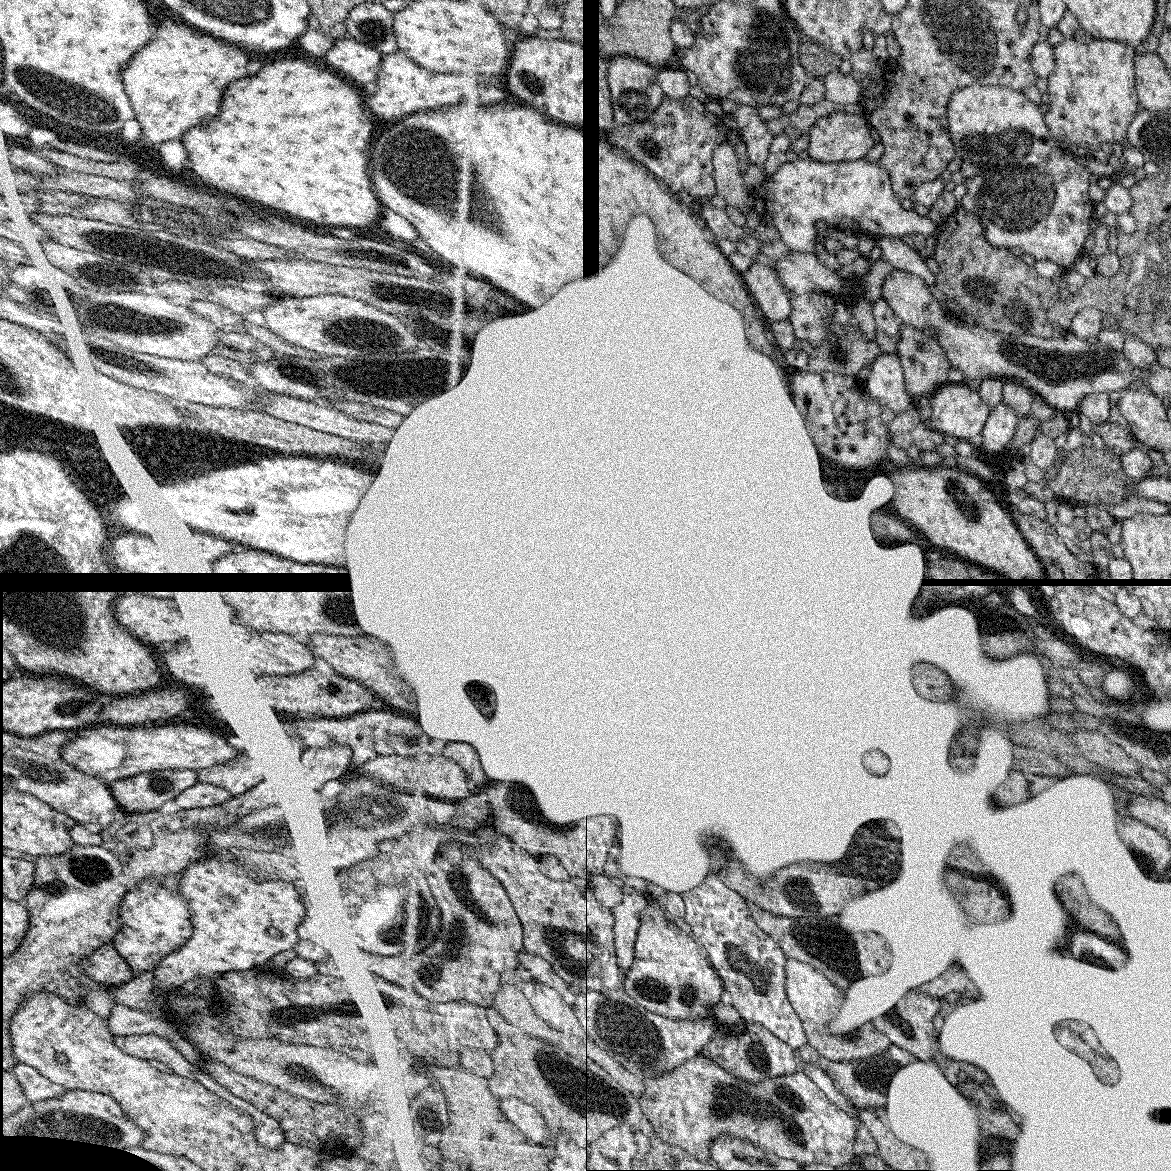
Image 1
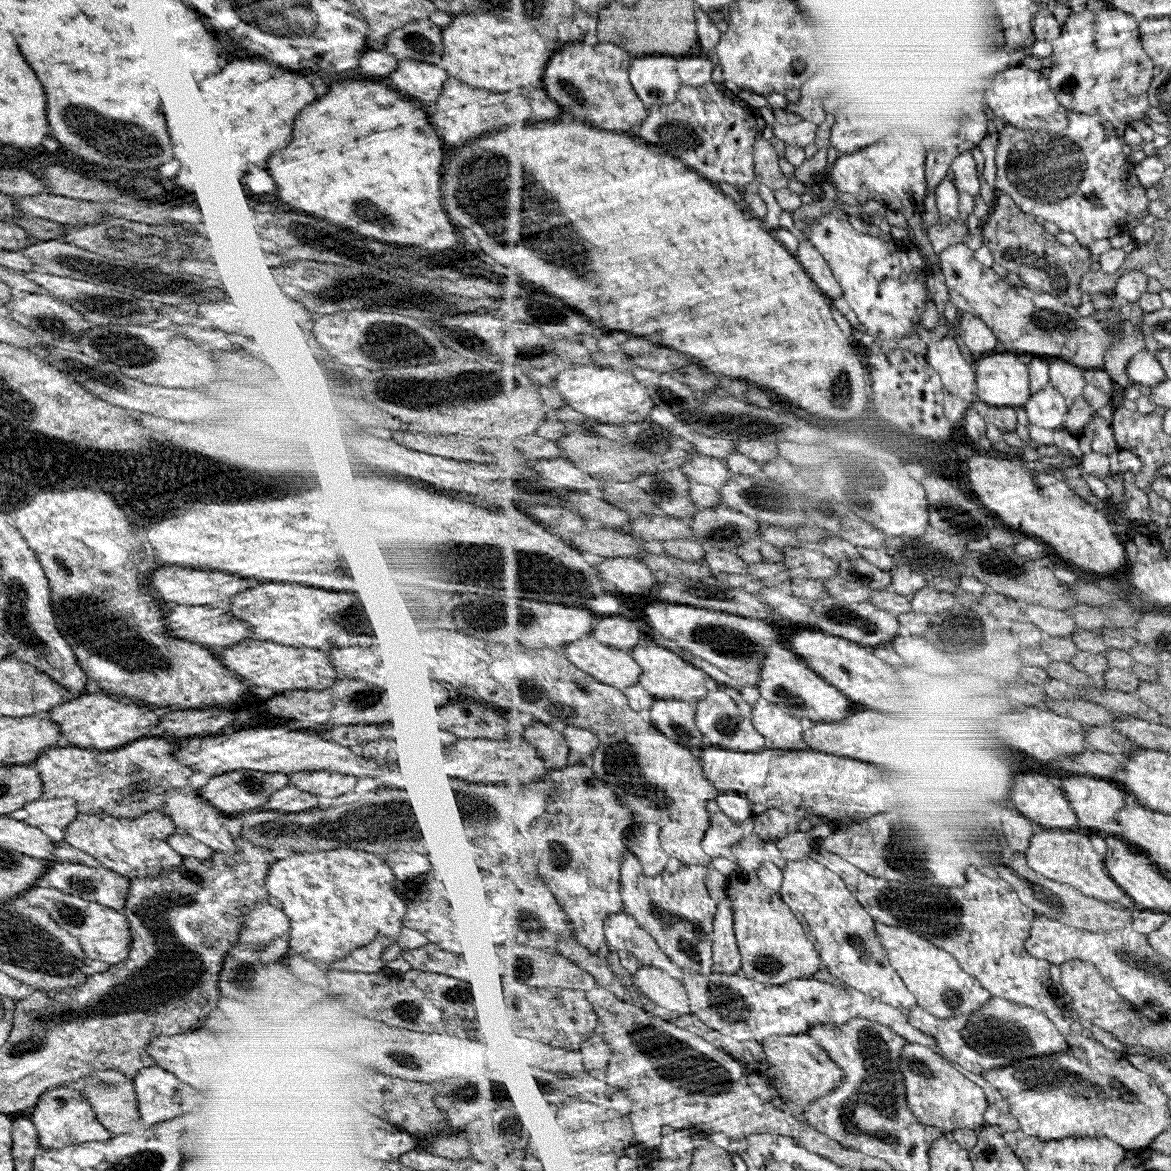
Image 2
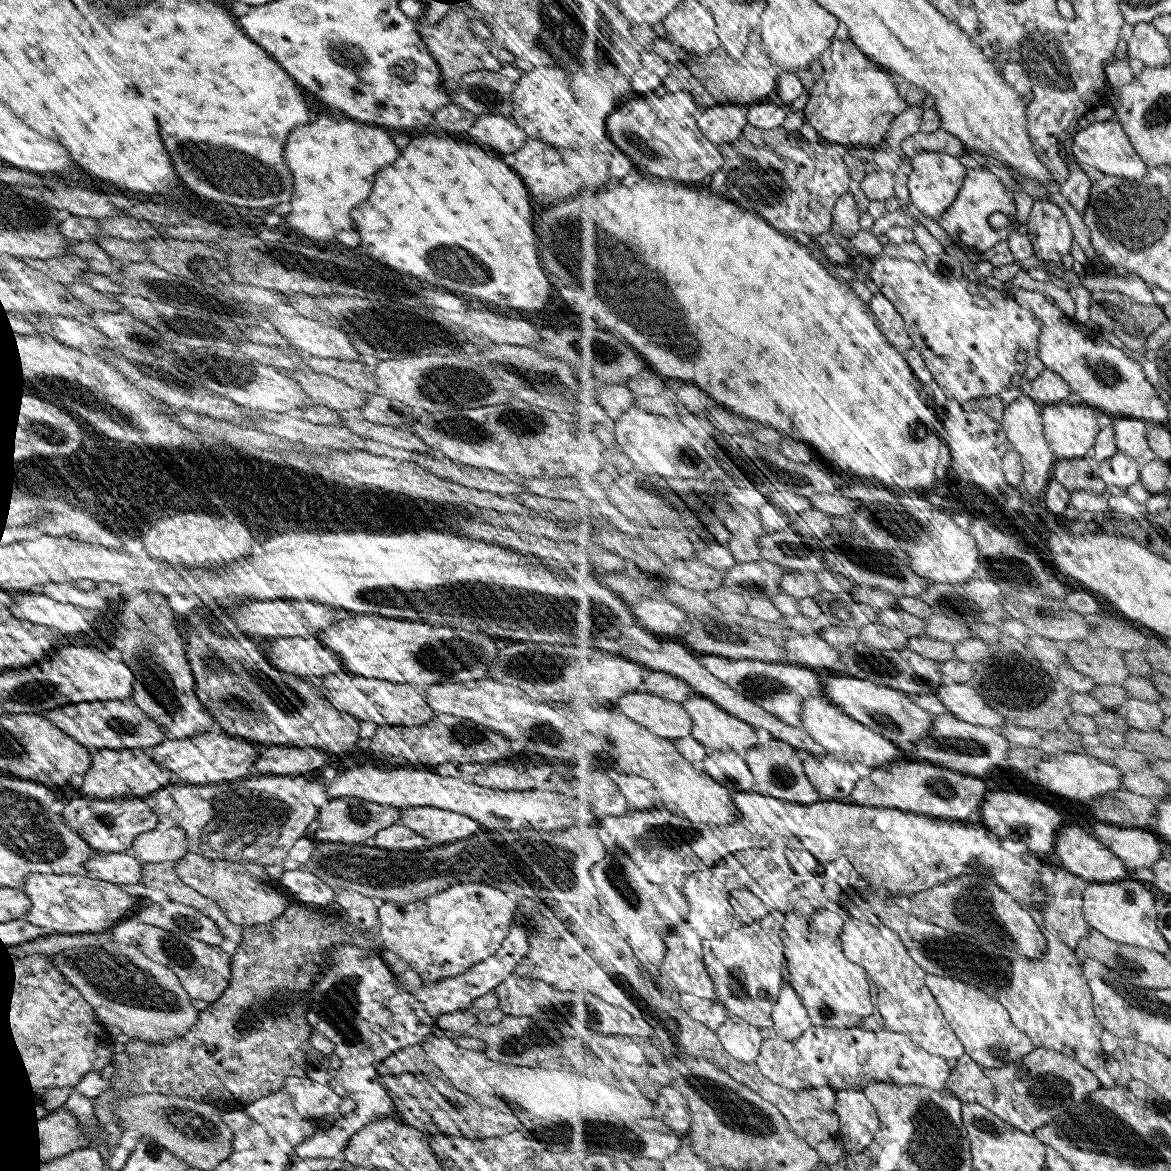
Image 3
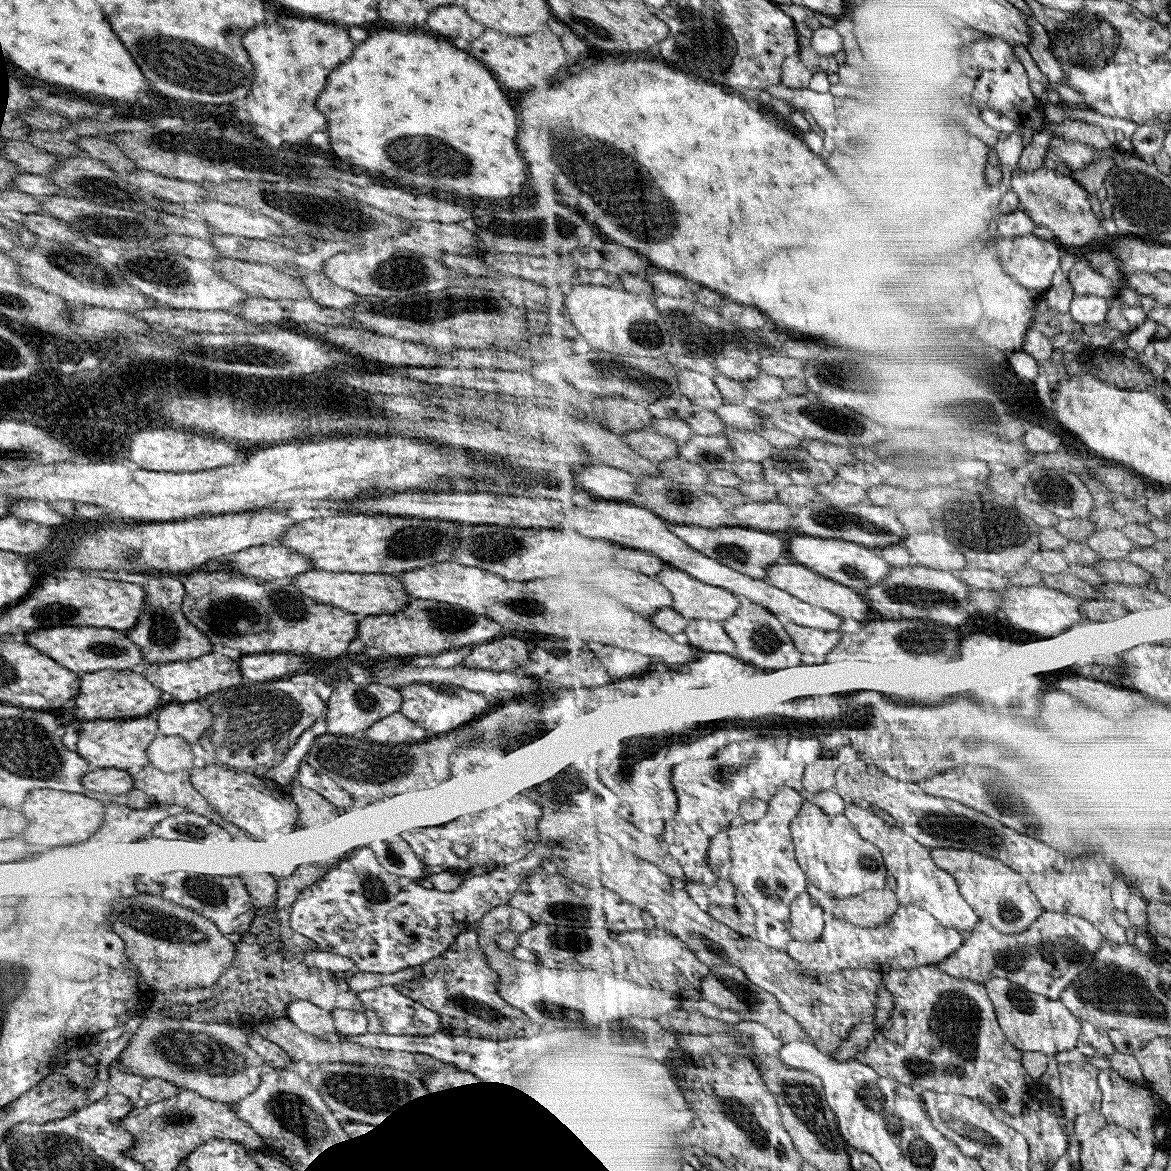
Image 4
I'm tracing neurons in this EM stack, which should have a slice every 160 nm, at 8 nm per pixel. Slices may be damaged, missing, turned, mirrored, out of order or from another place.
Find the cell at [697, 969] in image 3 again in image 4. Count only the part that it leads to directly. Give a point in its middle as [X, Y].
[711, 792]

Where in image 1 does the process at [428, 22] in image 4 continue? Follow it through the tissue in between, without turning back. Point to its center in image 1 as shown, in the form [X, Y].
[357, 61]

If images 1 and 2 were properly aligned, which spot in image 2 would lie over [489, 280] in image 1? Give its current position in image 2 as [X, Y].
[543, 286]

